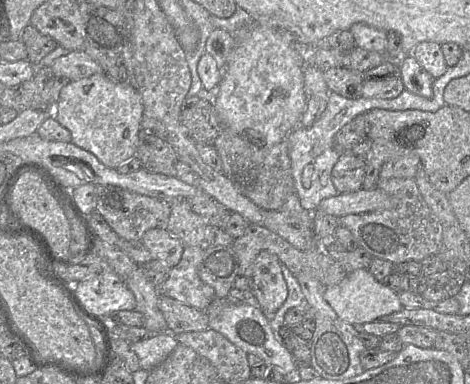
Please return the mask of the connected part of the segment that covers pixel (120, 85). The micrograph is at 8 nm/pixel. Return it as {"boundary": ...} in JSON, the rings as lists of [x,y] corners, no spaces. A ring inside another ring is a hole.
{"boundary":[[[103,72],[70,81],[54,104],[53,115],[71,134],[71,142],[92,153],[106,167],[117,169],[136,156],[143,103],[129,82],[115,82]]]}

